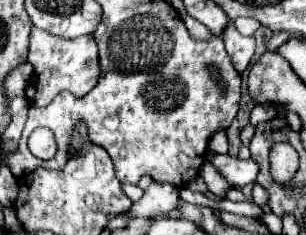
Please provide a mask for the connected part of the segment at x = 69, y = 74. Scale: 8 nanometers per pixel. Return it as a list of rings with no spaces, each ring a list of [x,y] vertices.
[[[34,28],[30,36],[30,64],[34,66],[34,80],[28,86],[28,96],[30,96],[30,104],[40,108],[48,106],[64,90],[68,90],[76,98],[86,96],[100,78],[98,46],[92,36],[64,38]]]

